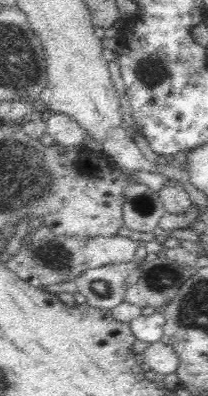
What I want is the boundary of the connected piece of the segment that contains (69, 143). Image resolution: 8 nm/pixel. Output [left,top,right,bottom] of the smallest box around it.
[43,113,86,148]

